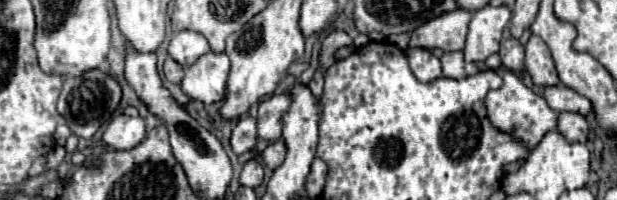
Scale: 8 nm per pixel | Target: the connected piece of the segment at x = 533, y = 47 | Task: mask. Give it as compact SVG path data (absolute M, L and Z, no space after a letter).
M530 36L526 44L526 72L536 86L558 86L560 78L556 74L550 50L540 36Z

